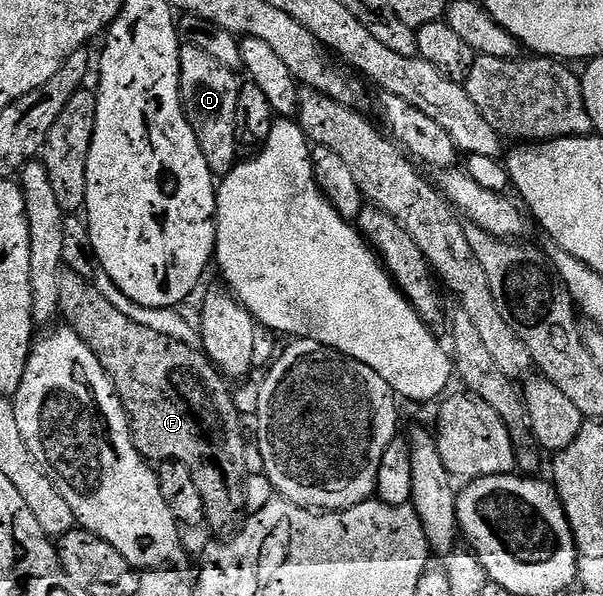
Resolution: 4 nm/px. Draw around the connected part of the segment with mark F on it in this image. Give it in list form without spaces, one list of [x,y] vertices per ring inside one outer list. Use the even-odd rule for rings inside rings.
[[[65,269],[60,273],[60,309],[58,314],[63,320],[66,318],[65,326],[69,330],[75,331],[86,342],[88,349],[92,349],[92,353],[96,353],[100,365],[108,373],[110,380],[114,382],[114,392],[120,397],[120,401],[124,405],[126,416],[130,422],[130,432],[134,438],[134,444],[136,449],[142,454],[143,459],[147,461],[175,459],[180,461],[180,465],[188,465],[188,473],[192,473],[192,481],[196,481],[196,489],[200,489],[200,497],[204,497],[206,523],[209,526],[214,526],[218,531],[227,530],[226,532],[229,532],[231,529],[237,528],[244,512],[247,510],[245,453],[248,439],[246,439],[245,433],[242,432],[242,419],[238,416],[238,407],[234,404],[234,395],[230,392],[231,384],[226,376],[215,367],[212,360],[206,356],[205,351],[196,347],[189,347],[180,341],[172,341],[172,337],[164,337],[164,333],[156,333],[156,329],[144,329],[144,325],[136,325],[136,321],[132,321],[132,317],[124,317],[124,313],[120,313],[120,309],[116,309],[116,305],[112,305],[112,301],[107,301],[95,289],[91,280],[80,277],[80,273],[72,273]]]

